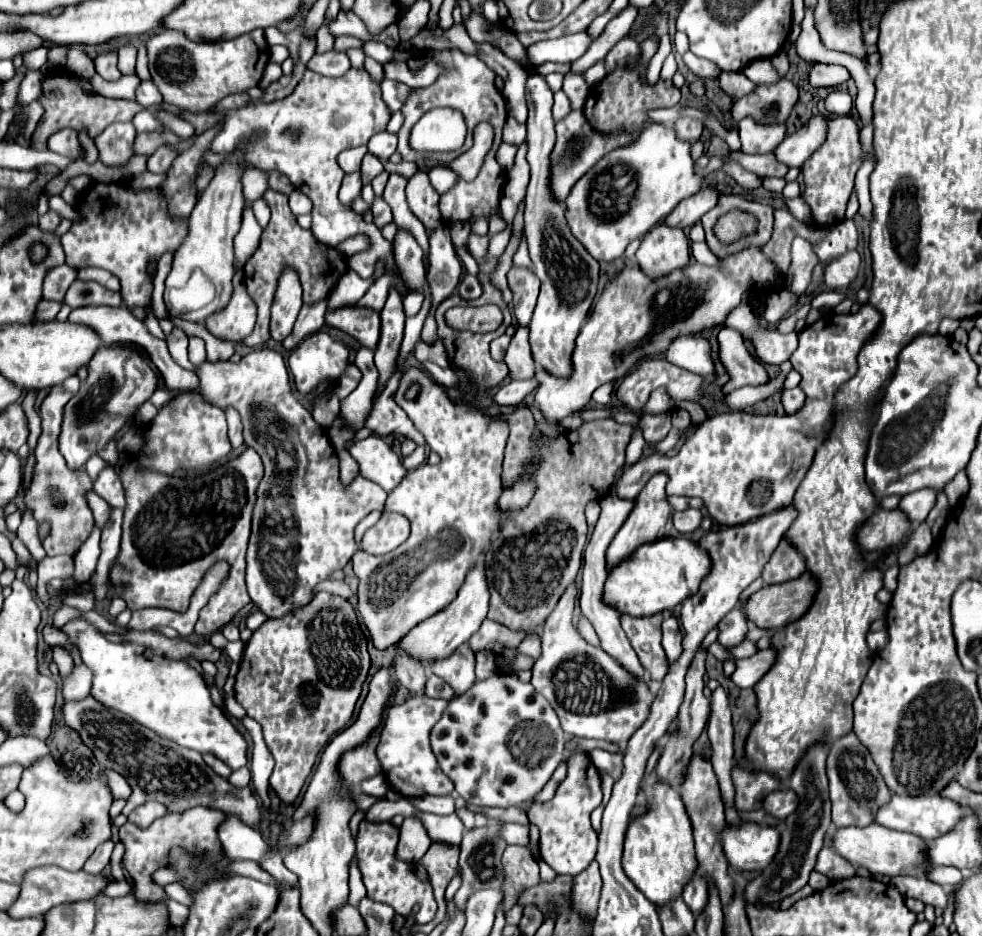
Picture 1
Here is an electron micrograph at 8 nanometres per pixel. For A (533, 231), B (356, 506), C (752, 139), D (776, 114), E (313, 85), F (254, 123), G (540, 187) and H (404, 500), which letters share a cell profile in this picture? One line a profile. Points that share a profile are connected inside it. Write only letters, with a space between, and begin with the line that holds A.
A G
B
C
D
E F
H

